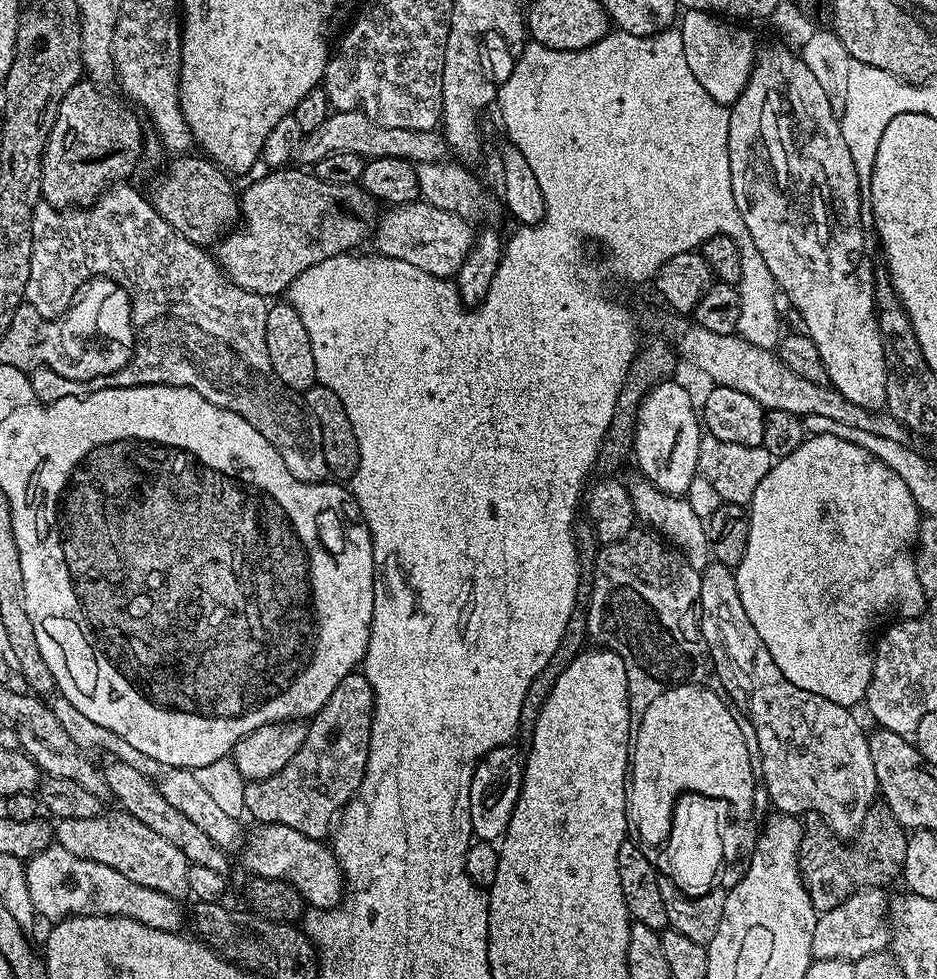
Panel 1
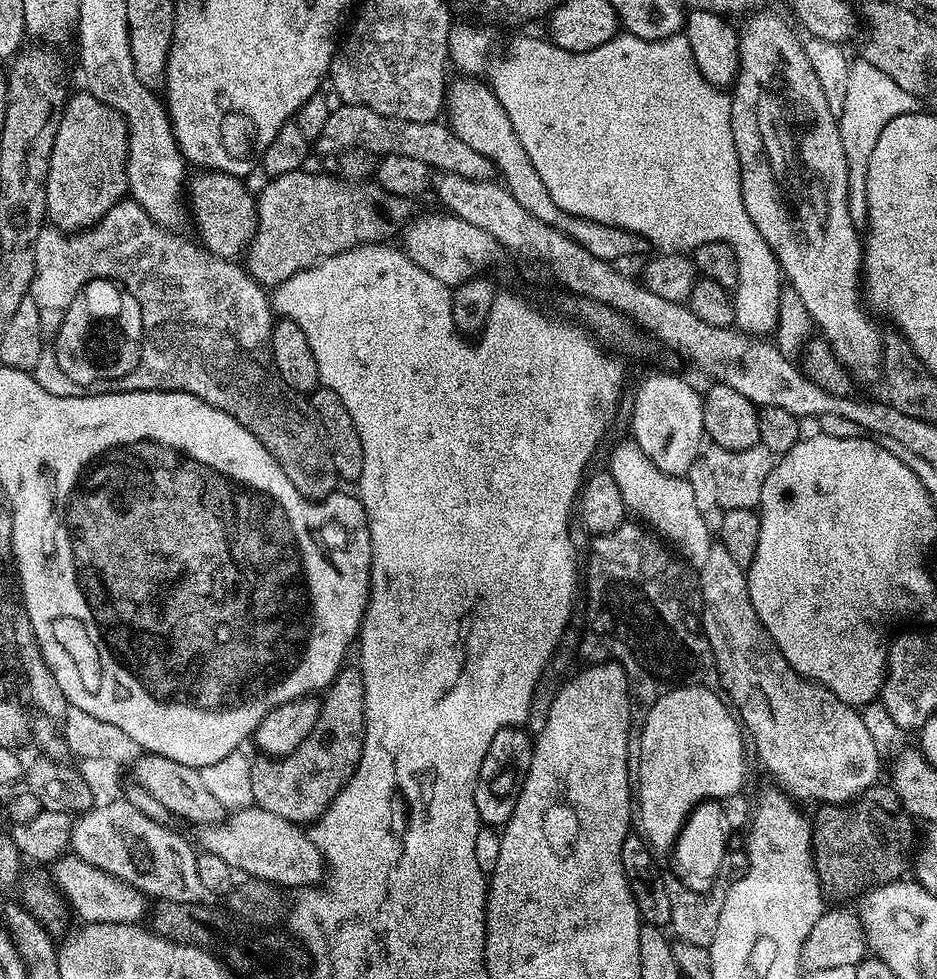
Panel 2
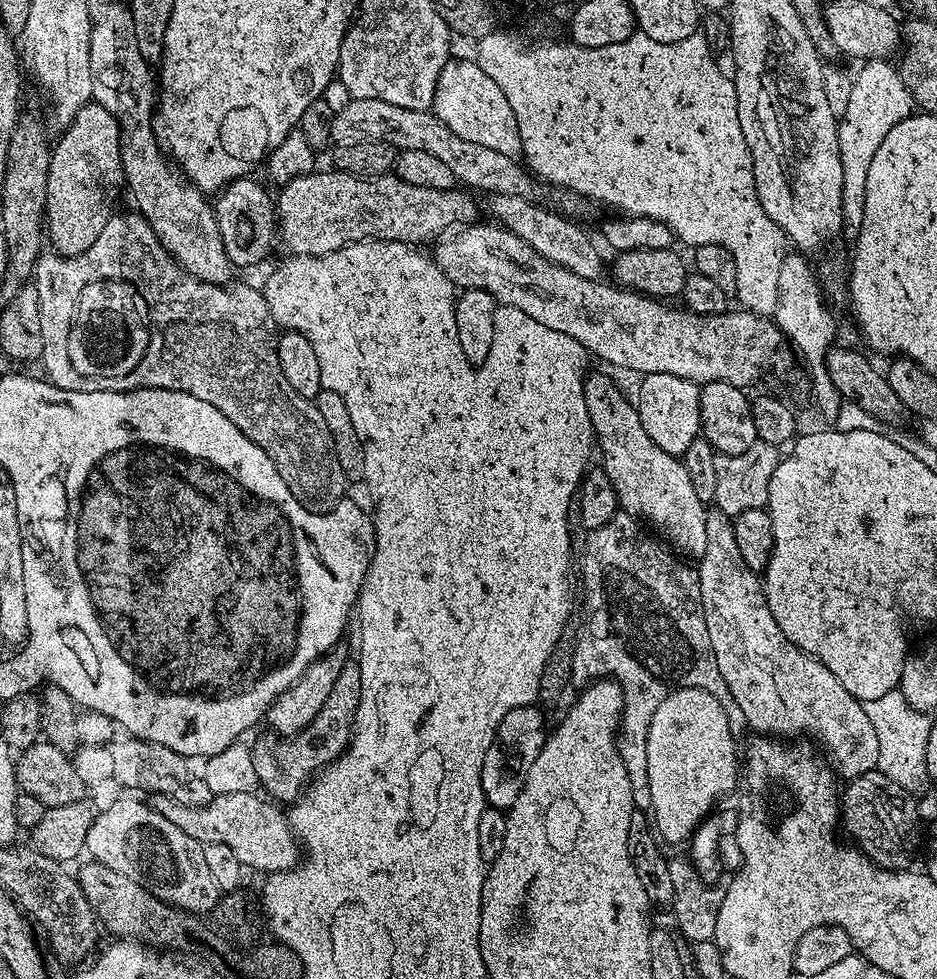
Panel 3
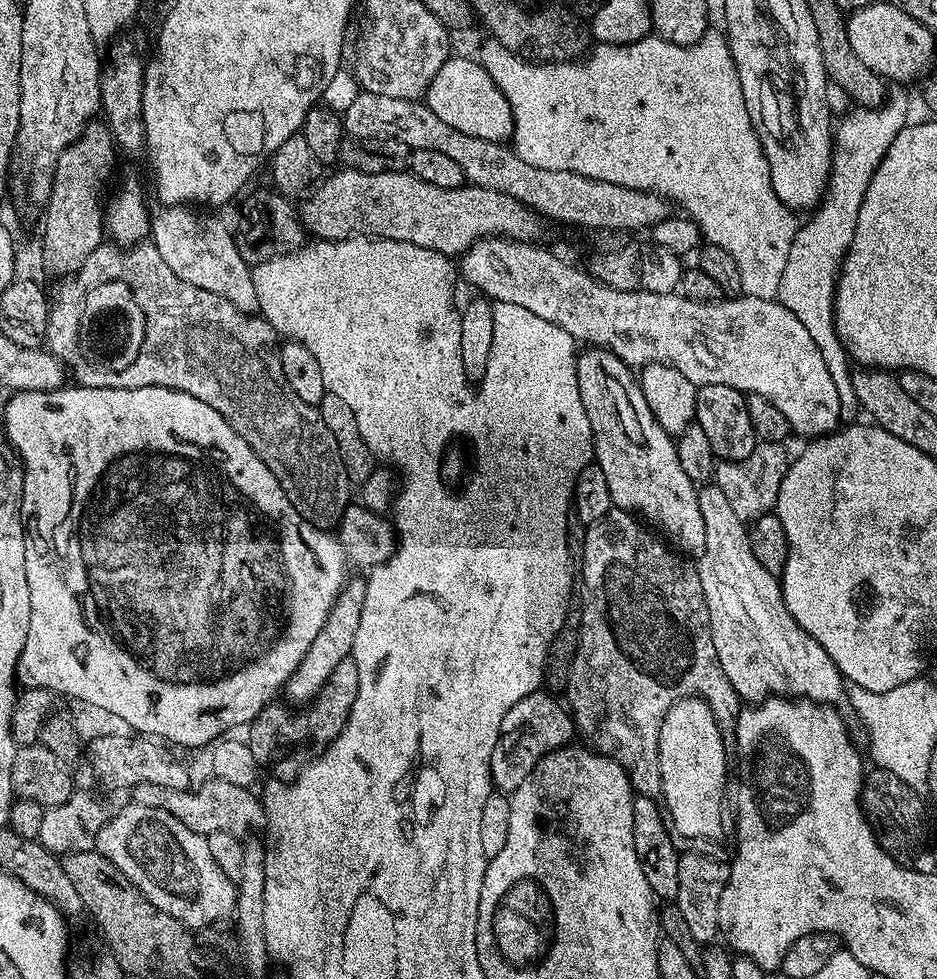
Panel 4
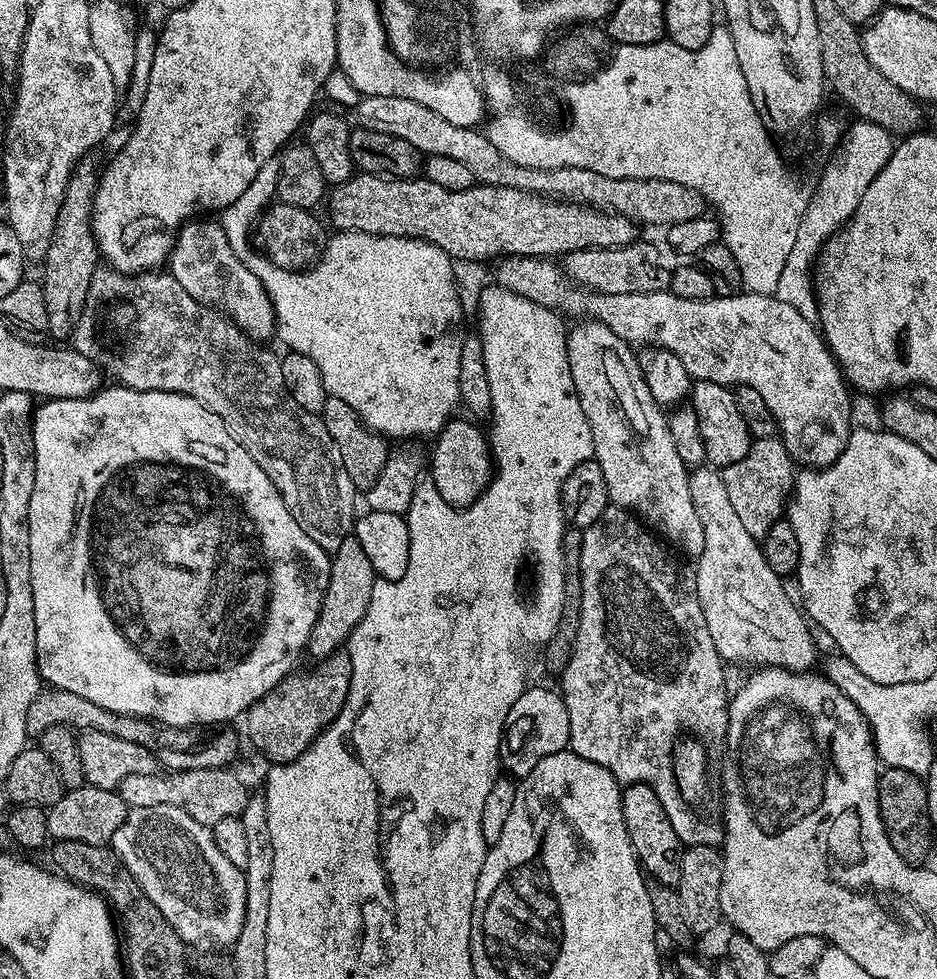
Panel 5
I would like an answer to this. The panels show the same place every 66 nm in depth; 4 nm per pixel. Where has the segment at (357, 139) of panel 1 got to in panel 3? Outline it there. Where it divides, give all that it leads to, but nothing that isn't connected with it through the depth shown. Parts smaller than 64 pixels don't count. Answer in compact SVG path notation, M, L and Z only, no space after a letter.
M378 98L349 99L347 103L333 115L333 145L354 146L358 142L381 140L397 150L426 150L426 154L435 154L442 162L446 162L446 166L454 170L457 181L465 189L481 188L487 194L510 194L527 200L536 198L540 192L536 185L537 177L530 174L529 169L518 162L517 158L507 157L498 150L490 150L489 147L458 138L431 110L406 110L402 106L392 106L390 102L378 102Z

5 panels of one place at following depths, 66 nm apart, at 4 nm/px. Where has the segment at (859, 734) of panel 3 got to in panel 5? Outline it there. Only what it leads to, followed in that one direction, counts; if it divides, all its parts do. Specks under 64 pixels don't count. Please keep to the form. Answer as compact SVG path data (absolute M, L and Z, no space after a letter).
M696 466L689 471L688 482L698 522L702 522L702 534L706 534L702 554L694 564L698 598L720 659L729 665L789 668L791 672L815 669L813 629L797 601L788 597L785 581L770 570L770 562L766 562L760 549L760 540L742 526L726 495L723 475L711 466Z

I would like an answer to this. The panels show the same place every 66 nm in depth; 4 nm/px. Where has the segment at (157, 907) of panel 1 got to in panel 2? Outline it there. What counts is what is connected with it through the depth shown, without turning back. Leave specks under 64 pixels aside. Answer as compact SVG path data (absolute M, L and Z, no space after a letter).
M65 854L51 865L51 879L67 901L67 907L81 919L84 924L140 924L148 912L149 897L140 892L133 884L127 884L122 878L110 874L101 868L82 862L74 854Z

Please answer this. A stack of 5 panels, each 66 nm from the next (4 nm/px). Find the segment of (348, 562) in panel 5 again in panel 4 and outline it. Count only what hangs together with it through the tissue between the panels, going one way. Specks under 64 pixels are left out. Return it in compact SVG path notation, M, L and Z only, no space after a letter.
M363 575L348 580L340 588L340 593L335 593L334 599L328 606L328 617L318 630L314 642L310 642L310 650L306 650L306 658L298 662L294 674L285 682L282 692L293 700L291 703L296 706L307 706L312 699L319 694L322 686L326 686L326 678L334 674L338 662L352 654L354 637L358 634L358 622L362 622L362 602L366 602L366 579Z

